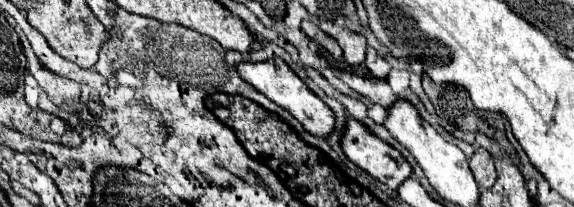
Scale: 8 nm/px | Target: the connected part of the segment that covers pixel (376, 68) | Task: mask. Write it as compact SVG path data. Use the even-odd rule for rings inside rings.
M368 46L368 54L366 54L366 66L370 68L370 72L376 76L376 78L386 78L388 72L390 72L390 64L372 48Z

